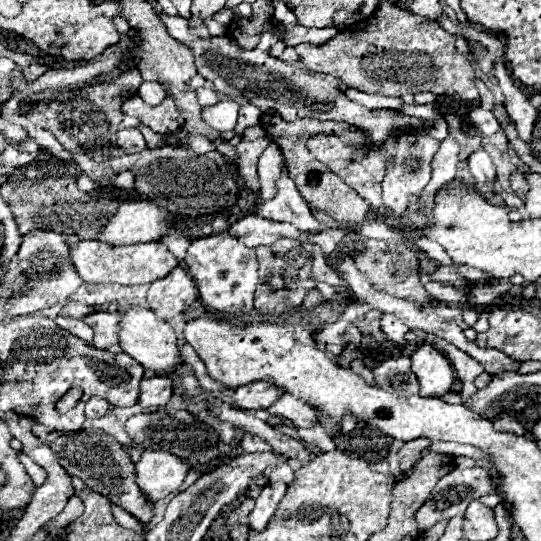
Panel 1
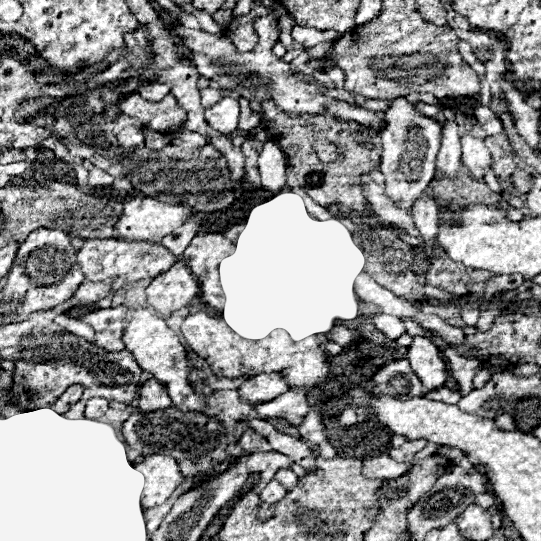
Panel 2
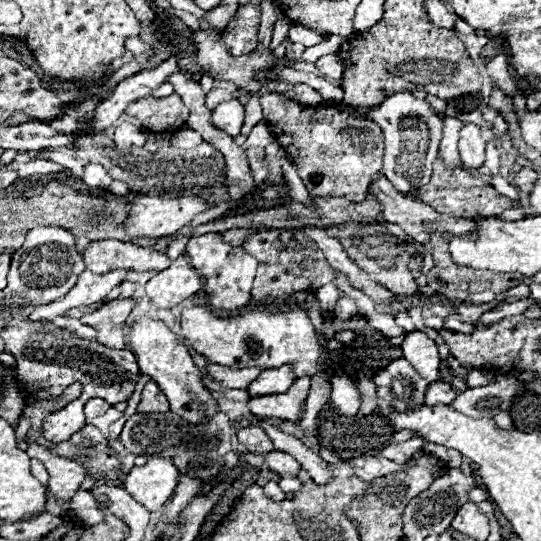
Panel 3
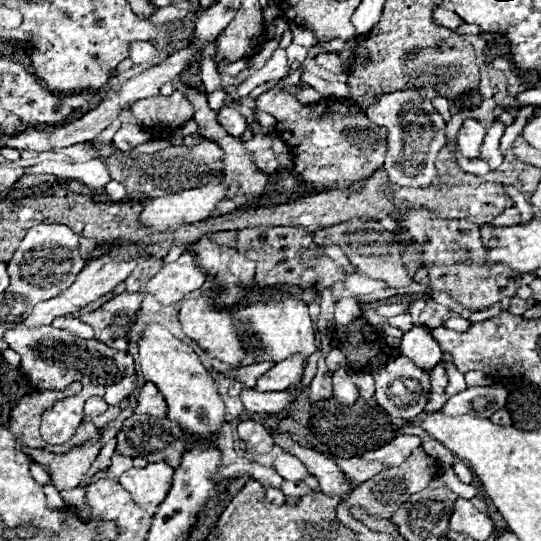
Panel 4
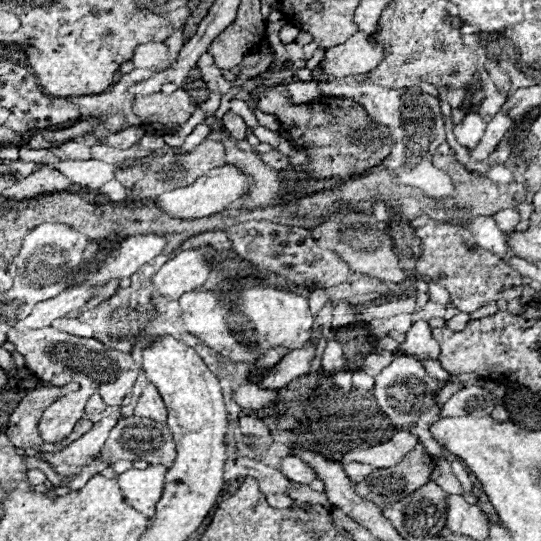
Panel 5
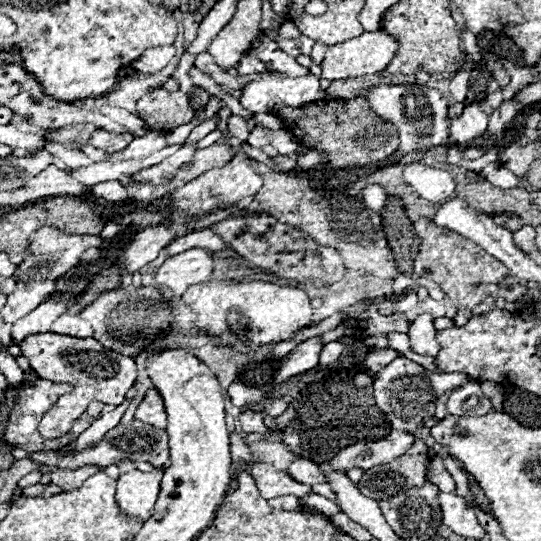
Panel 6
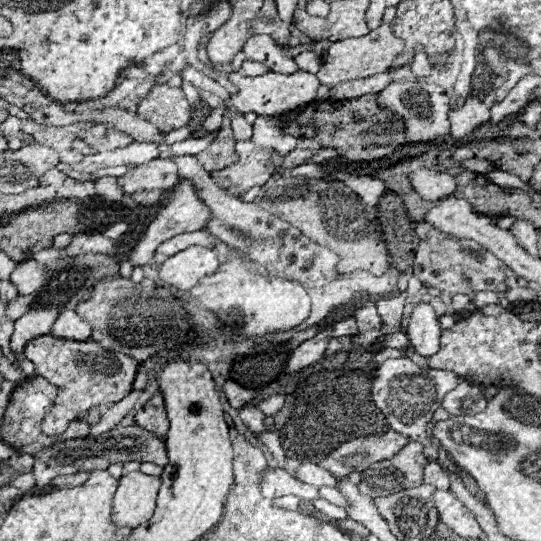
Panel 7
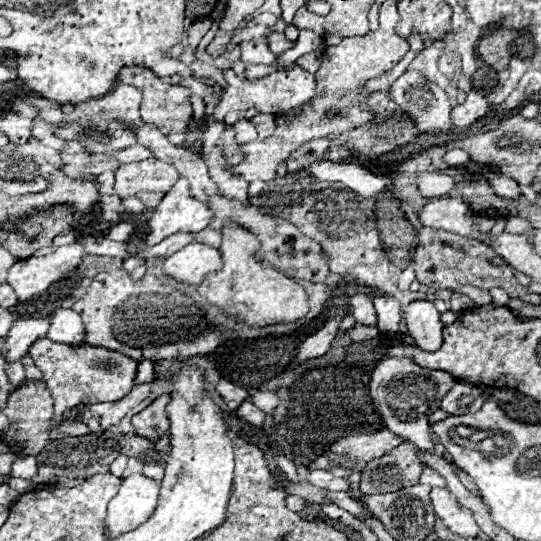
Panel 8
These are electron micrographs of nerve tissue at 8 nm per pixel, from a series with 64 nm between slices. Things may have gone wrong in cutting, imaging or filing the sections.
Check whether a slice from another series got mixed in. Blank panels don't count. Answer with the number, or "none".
none

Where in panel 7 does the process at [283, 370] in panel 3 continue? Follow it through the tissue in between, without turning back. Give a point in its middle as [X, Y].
[311, 351]

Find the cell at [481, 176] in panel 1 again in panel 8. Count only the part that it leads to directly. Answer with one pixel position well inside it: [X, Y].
[476, 107]

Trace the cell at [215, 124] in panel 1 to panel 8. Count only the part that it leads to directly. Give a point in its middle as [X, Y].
[245, 132]

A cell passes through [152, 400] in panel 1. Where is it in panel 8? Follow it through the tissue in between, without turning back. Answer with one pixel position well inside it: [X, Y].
[153, 423]

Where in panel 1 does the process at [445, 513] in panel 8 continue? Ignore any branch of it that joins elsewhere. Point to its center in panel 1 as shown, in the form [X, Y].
[480, 527]

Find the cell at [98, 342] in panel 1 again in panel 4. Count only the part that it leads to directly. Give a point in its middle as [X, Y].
[111, 323]

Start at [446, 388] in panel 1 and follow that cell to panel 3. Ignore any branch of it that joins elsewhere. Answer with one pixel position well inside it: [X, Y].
[423, 354]

